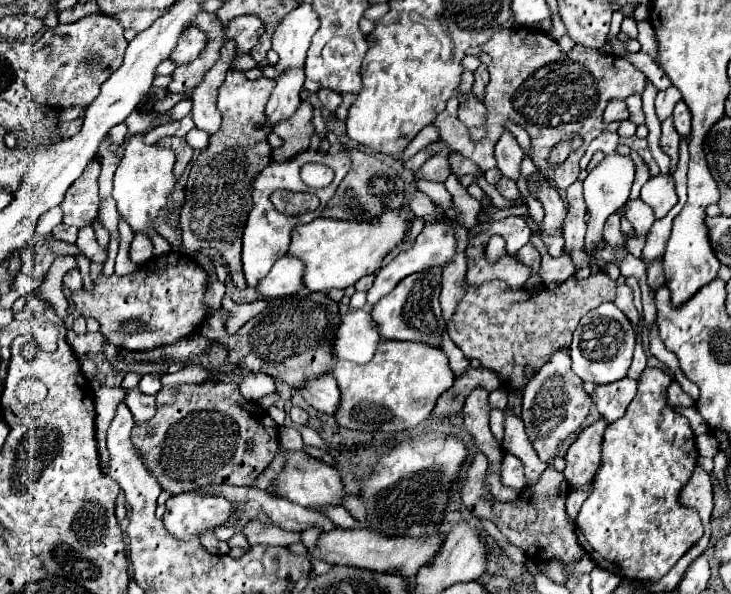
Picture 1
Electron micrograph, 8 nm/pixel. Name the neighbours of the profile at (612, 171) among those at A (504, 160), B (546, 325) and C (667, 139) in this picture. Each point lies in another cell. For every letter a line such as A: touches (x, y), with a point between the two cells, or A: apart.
A: apart
B: apart
C: apart

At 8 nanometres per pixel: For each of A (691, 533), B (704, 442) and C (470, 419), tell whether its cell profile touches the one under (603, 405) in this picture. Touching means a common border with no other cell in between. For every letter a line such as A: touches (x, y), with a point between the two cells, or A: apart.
A: touches (627, 406)
B: apart
C: apart

